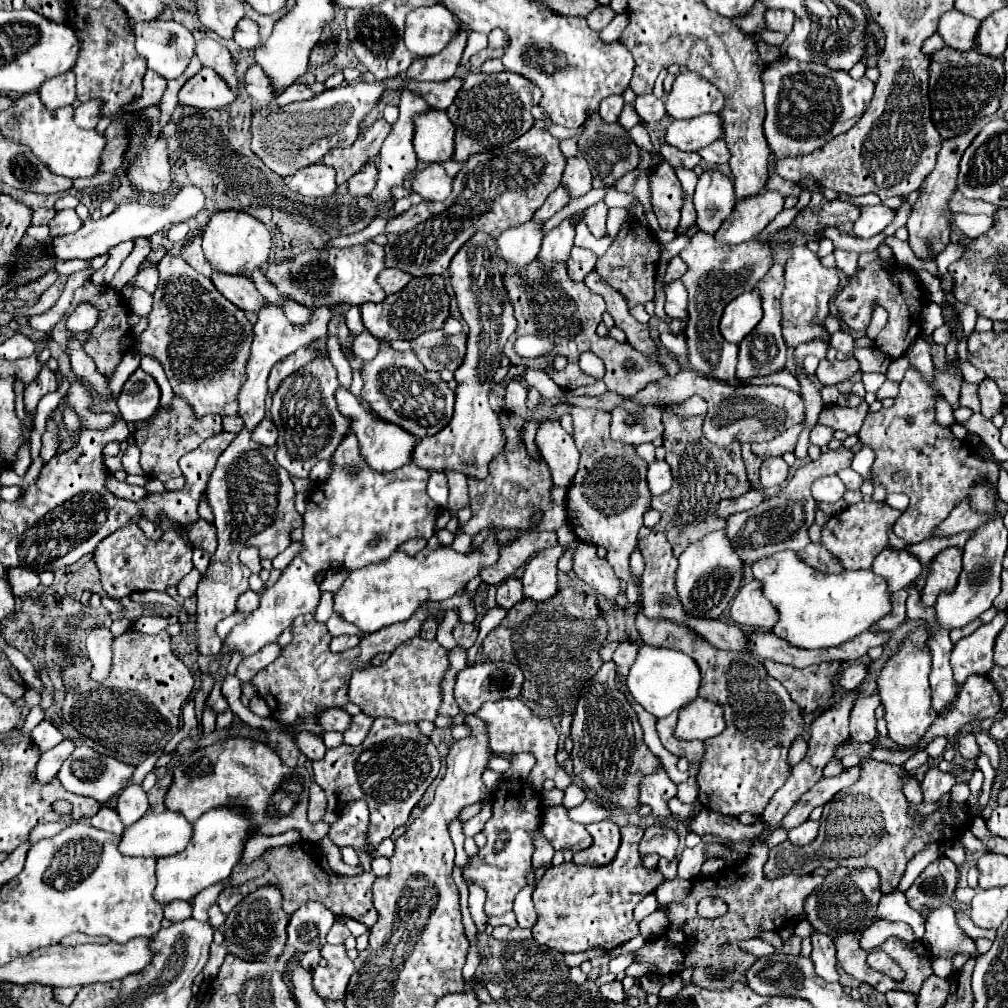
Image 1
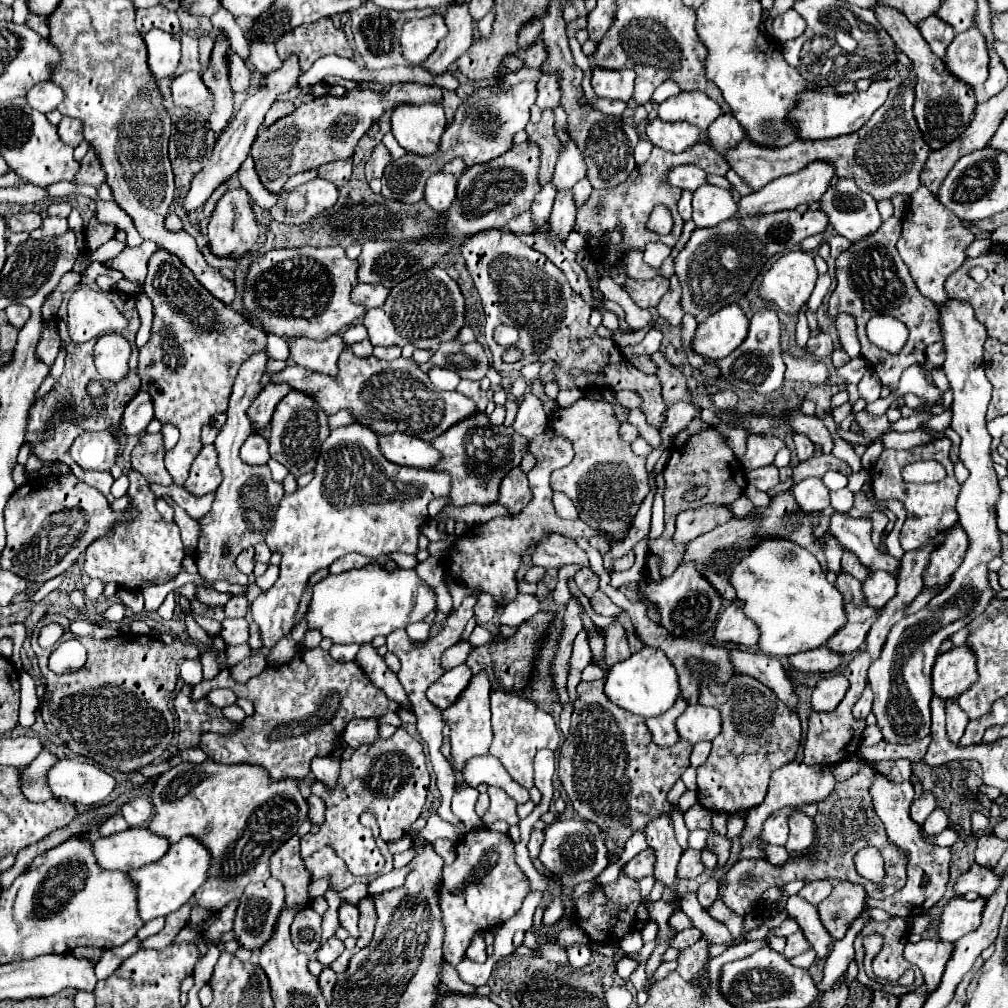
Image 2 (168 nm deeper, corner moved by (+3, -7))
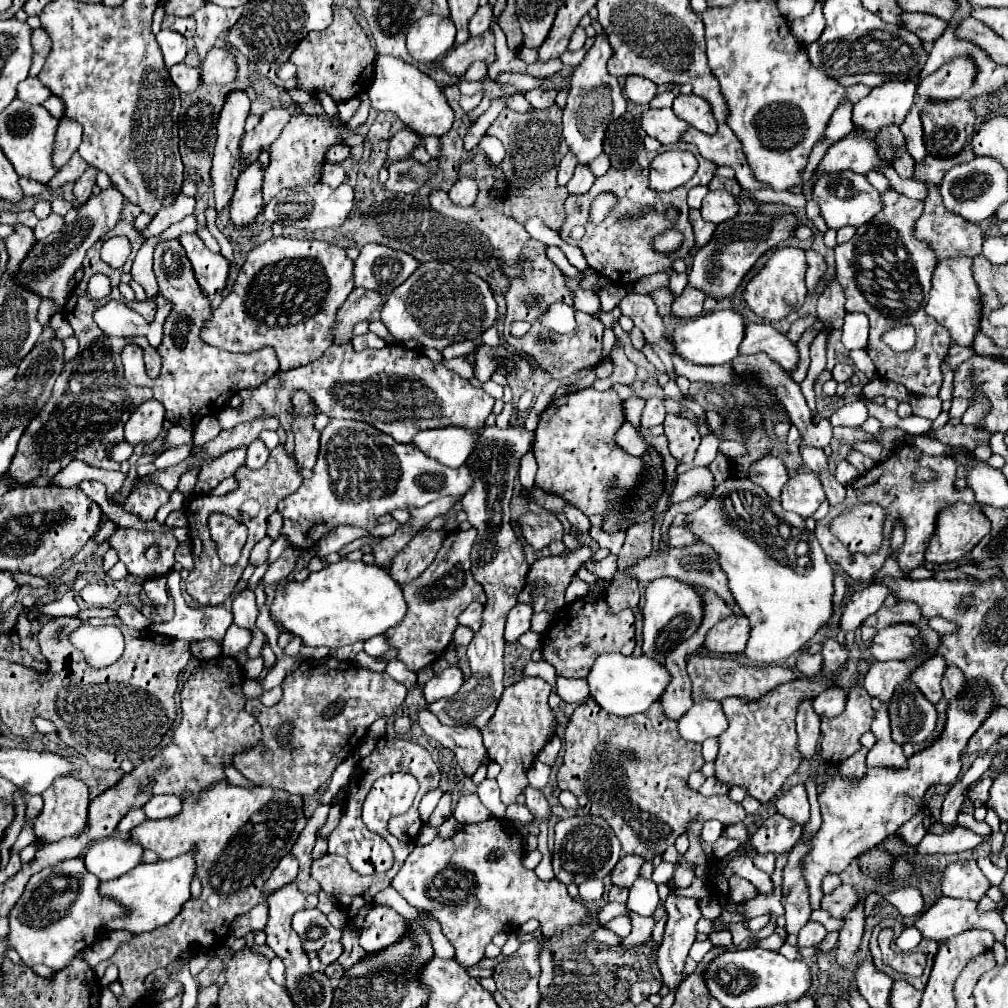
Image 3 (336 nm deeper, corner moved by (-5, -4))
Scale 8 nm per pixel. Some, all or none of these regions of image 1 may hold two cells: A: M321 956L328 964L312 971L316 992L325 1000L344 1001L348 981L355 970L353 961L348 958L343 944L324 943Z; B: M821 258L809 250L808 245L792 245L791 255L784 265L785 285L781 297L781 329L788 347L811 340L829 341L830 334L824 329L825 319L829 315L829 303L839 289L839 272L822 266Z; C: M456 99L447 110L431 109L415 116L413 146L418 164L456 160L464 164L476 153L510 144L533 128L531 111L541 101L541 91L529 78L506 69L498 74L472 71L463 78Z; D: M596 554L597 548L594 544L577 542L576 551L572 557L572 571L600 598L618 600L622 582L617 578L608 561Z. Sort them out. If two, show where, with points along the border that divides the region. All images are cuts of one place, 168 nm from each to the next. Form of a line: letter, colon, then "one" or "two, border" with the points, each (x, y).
A: one
B: one
C: two, border (447, 110), (446, 113), (454, 127), (452, 158)
D: one

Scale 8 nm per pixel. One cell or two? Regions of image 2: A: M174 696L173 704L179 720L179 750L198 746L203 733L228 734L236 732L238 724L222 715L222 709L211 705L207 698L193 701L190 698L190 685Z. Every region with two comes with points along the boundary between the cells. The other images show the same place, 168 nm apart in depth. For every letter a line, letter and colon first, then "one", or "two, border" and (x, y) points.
A: one

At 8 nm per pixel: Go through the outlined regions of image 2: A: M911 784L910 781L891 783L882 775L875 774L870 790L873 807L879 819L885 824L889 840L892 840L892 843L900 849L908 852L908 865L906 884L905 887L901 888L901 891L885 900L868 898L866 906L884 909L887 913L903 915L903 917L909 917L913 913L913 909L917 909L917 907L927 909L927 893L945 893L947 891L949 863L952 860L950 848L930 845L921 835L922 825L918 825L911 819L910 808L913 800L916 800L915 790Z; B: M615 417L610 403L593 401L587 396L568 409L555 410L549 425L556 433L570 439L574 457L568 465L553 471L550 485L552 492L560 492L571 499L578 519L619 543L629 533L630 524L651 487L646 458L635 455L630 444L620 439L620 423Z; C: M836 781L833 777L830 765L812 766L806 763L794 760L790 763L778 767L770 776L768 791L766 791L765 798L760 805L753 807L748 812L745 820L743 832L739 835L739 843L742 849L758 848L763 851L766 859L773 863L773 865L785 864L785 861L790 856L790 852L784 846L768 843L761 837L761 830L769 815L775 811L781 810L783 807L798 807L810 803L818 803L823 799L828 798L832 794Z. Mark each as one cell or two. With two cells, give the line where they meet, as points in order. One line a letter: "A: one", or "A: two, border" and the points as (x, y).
A: one
B: one
C: one

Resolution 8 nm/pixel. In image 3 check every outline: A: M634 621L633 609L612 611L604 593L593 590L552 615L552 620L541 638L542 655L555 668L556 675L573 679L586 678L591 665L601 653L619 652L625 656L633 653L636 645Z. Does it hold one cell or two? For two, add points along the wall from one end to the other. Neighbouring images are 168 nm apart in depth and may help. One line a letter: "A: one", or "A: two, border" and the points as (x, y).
A: one

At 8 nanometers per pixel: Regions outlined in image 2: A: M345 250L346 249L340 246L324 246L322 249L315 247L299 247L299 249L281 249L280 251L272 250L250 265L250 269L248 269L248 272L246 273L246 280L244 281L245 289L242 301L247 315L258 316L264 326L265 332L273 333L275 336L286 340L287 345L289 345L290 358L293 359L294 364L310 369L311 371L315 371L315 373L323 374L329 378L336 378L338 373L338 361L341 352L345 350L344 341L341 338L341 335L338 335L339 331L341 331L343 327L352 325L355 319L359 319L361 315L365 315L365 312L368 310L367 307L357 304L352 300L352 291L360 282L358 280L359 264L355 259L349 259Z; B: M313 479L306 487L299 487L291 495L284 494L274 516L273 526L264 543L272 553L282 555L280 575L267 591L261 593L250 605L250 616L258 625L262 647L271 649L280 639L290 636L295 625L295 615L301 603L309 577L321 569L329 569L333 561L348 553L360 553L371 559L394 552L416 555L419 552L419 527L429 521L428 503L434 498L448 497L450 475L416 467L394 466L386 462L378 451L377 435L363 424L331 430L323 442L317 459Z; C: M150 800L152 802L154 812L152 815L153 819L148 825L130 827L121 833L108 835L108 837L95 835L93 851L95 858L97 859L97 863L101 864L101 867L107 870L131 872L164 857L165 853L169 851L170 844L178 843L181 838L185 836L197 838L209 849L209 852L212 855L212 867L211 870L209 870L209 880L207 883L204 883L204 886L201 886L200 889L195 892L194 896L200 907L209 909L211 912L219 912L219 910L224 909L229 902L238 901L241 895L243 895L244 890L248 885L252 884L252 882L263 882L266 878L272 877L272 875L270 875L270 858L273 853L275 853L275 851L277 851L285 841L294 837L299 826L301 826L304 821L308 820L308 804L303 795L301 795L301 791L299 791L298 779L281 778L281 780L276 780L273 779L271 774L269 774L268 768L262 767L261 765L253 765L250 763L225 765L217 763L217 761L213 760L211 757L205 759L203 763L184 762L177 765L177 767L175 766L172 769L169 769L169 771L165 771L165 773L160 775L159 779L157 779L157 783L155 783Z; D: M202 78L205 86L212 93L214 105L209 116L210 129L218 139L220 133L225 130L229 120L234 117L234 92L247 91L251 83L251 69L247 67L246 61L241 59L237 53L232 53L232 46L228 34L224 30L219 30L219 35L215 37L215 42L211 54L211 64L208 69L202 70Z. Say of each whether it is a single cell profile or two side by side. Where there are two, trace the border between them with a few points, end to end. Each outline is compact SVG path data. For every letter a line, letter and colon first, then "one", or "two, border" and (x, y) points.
A: two, border (337, 334), (331, 334), (323, 339), (313, 339), (303, 335), (286, 336), (284, 338)
B: one
C: two, border (147, 825), (154, 833), (163, 836), (169, 844)
D: two, border (232, 53), (228, 57), (228, 78), (230, 87), (234, 91)

